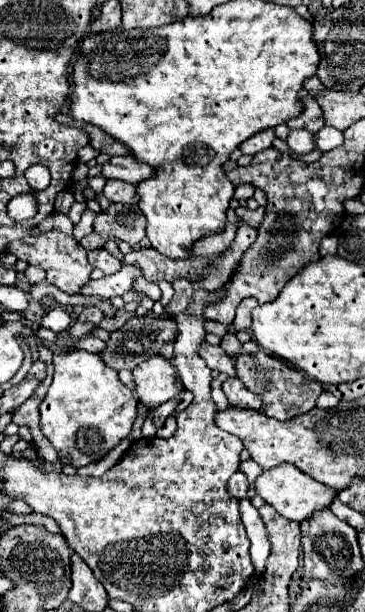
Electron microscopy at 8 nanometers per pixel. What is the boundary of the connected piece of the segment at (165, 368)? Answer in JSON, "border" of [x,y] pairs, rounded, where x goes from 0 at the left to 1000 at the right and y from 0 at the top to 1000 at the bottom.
{"border":[[[444,580],[389,590],[362,609],[373,623],[373,642],[384,655],[411,668],[488,649],[488,642],[504,639],[482,600]]]}

